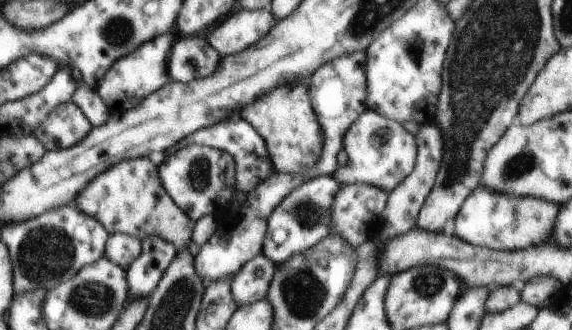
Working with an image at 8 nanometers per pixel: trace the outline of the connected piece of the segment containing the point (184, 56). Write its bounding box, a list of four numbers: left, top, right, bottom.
[168,35,221,83]

